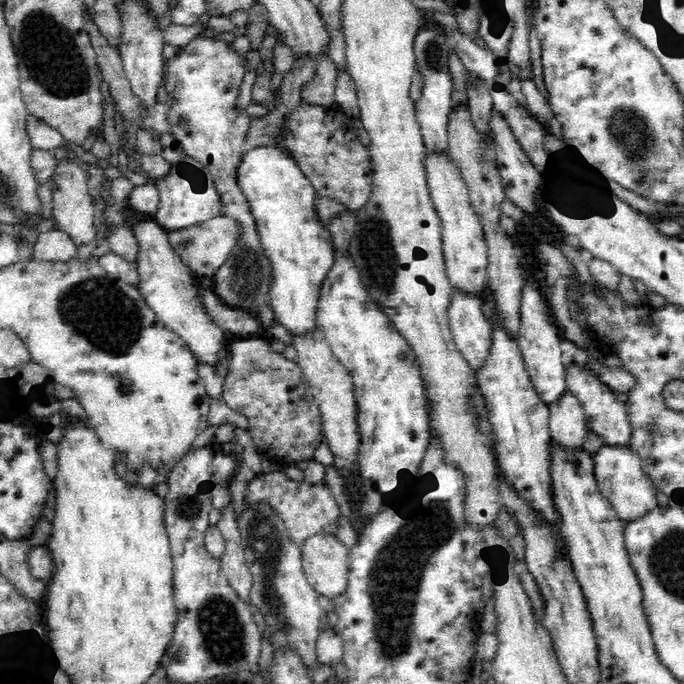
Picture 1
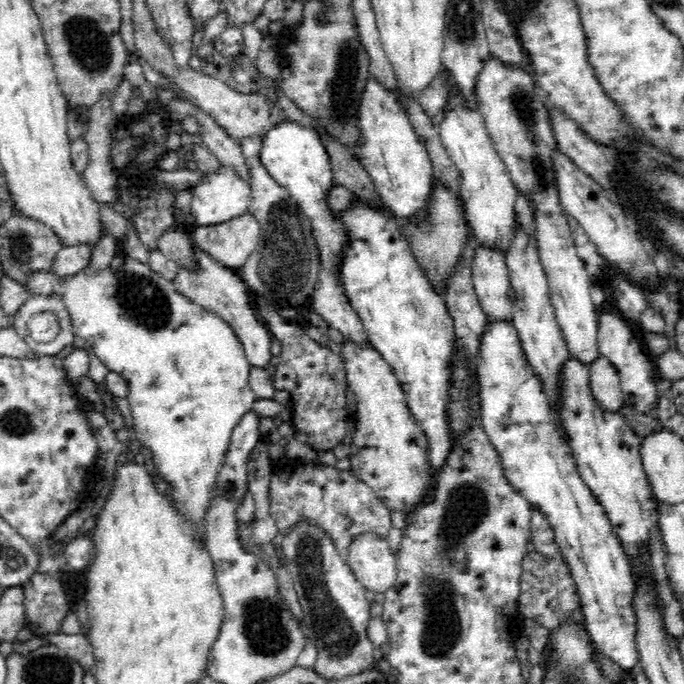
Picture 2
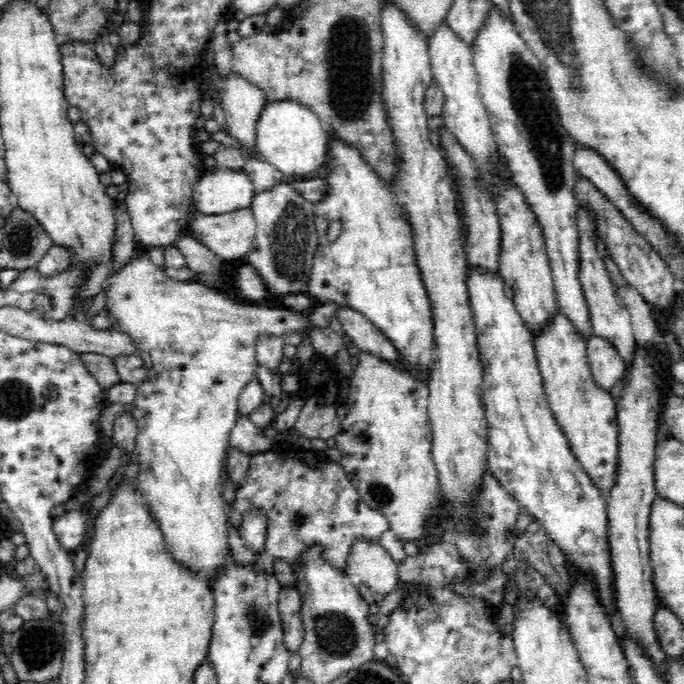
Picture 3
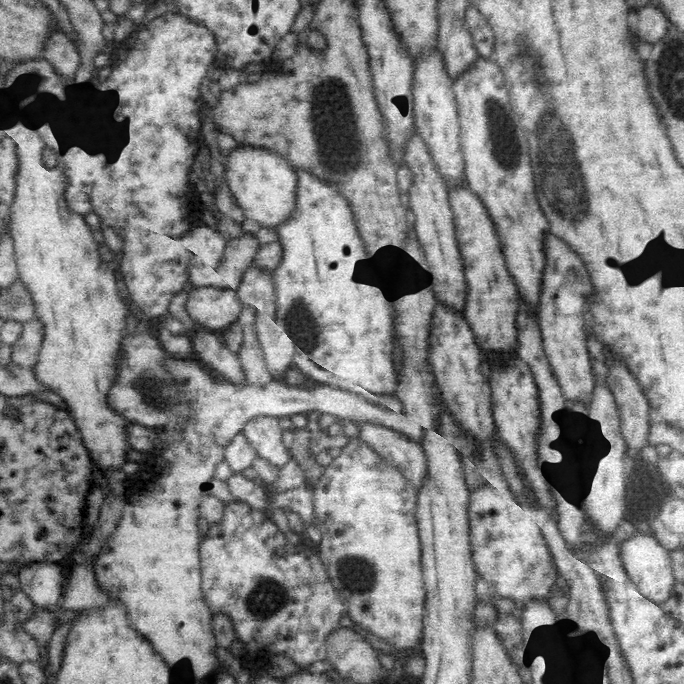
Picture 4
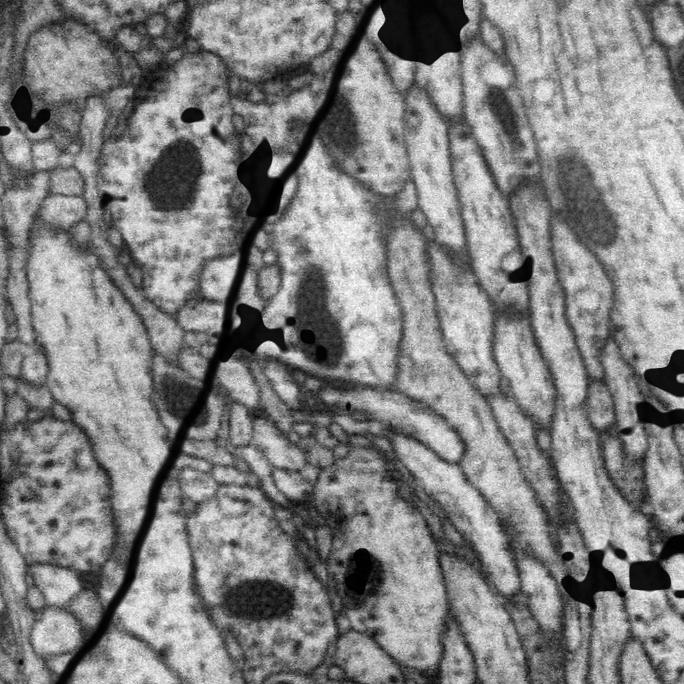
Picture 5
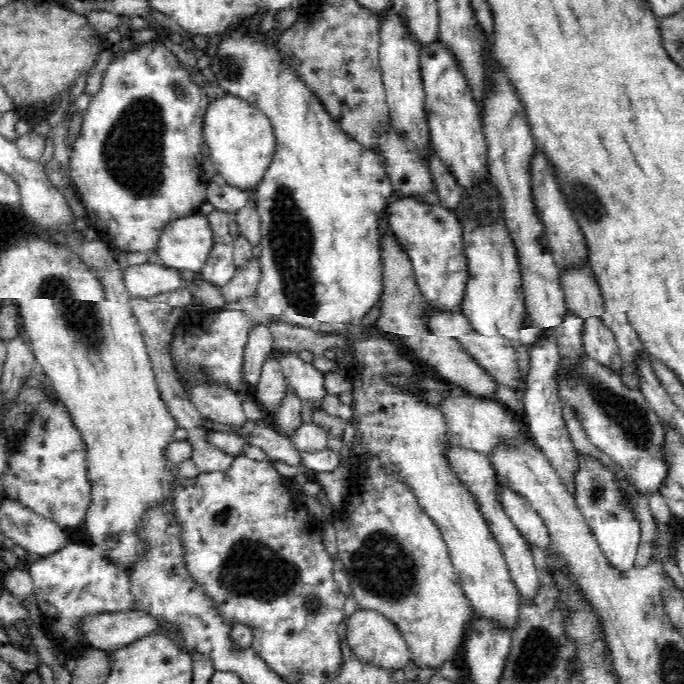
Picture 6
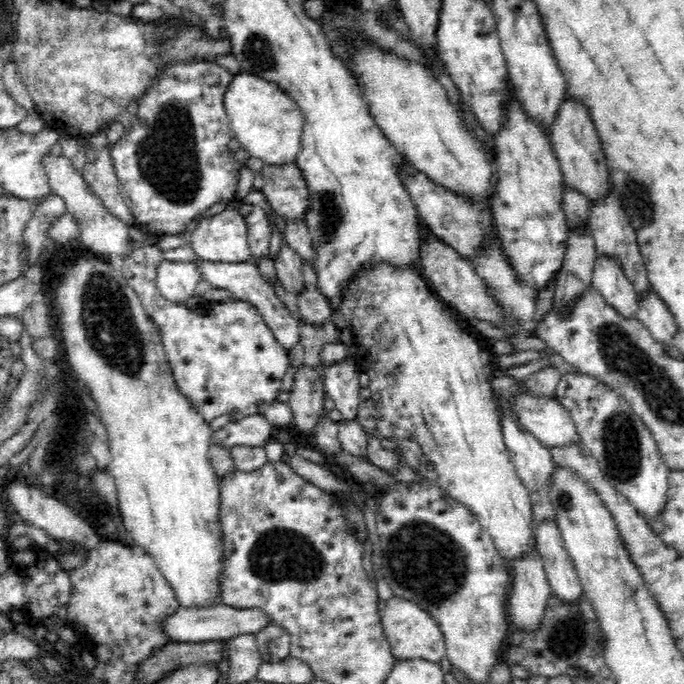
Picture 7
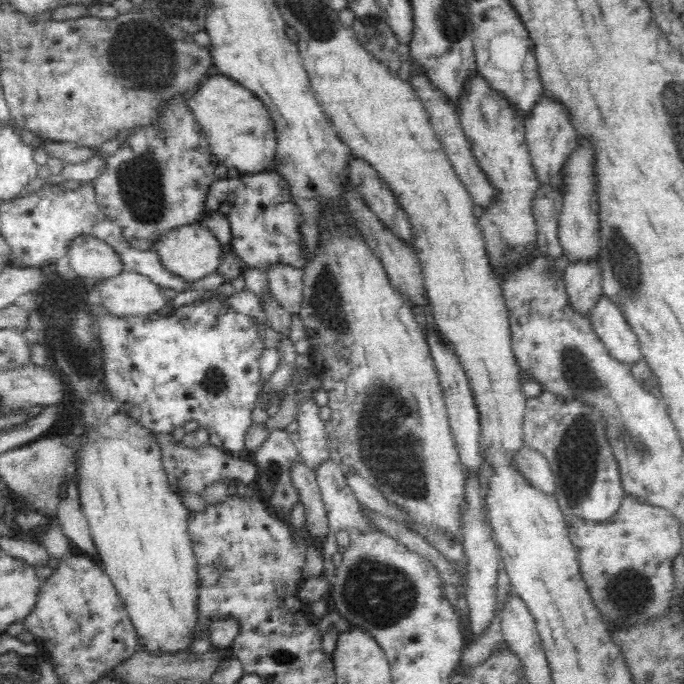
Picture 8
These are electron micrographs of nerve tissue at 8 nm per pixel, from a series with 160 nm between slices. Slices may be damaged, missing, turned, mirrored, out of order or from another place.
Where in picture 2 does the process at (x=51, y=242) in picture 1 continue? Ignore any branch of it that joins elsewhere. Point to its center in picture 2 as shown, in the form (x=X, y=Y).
(x=71, y=259)

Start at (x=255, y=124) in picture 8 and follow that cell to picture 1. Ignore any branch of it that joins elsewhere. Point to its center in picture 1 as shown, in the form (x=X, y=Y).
(x=301, y=249)

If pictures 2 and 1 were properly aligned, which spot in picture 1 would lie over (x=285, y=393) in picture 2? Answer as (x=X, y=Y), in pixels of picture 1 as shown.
(x=246, y=410)

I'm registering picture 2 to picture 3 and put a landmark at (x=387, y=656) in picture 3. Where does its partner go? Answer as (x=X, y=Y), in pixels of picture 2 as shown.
(x=396, y=670)

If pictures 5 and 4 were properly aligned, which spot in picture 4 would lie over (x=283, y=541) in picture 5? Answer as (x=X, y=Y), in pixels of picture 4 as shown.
(x=279, y=549)

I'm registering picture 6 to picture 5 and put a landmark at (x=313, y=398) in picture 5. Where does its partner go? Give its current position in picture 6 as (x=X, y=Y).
(x=320, y=363)

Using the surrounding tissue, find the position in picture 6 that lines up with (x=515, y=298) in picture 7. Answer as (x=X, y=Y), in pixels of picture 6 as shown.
(x=471, y=323)

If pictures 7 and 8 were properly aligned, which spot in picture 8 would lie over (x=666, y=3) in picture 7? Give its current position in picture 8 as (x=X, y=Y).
(x=648, y=37)

